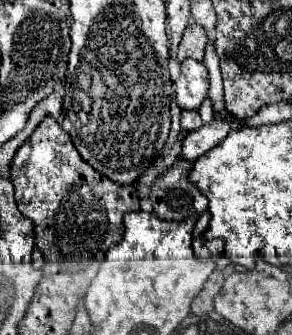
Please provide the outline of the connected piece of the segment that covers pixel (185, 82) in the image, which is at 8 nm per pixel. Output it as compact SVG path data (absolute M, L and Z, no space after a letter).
M193 58L181 62L181 76L175 80L175 90L181 110L197 110L209 92L207 66Z

